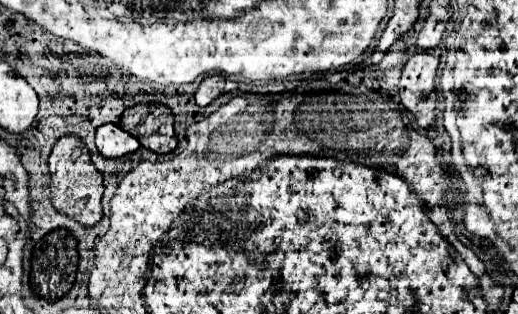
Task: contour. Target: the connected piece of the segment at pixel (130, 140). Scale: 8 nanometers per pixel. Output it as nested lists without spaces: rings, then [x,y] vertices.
[[[102,125],[96,131],[96,147],[102,157],[118,159],[128,153],[134,153],[140,143],[130,133],[122,131],[118,125]]]

